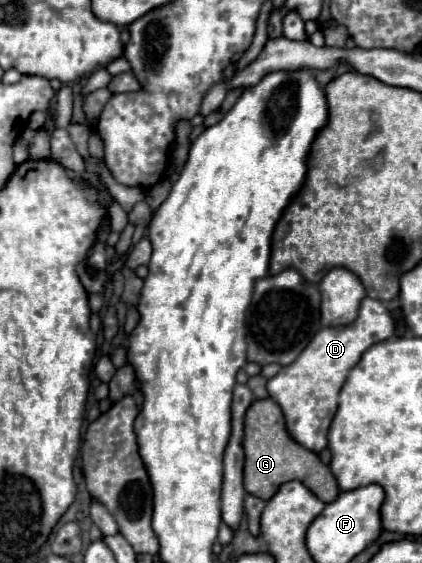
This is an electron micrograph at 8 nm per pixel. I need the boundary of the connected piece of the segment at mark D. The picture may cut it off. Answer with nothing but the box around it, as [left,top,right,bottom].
[269,298,395,452]

